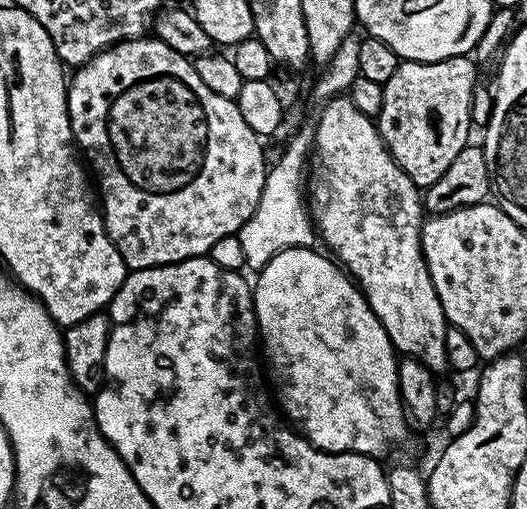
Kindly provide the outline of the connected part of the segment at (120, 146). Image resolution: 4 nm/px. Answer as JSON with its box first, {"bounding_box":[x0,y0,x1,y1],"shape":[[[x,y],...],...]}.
{"bounding_box":[68,37,266,271],"shape":[[[155,37],[124,39],[121,43],[98,52],[93,59],[86,60],[80,67],[75,68],[73,75],[76,76],[71,76],[68,84],[68,116],[72,126],[72,138],[76,140],[77,148],[82,152],[94,176],[94,183],[98,188],[98,207],[104,216],[106,233],[118,253],[122,253],[122,261],[128,268],[141,271],[147,267],[161,267],[183,259],[207,256],[214,241],[222,241],[222,237],[239,233],[242,225],[250,221],[254,209],[258,209],[258,197],[262,197],[266,174],[261,136],[256,135],[250,125],[246,125],[242,113],[238,113],[236,100],[218,97],[218,93],[212,92],[203,83],[202,77],[198,77],[196,72],[195,62],[189,56],[170,49],[170,45]]]}

